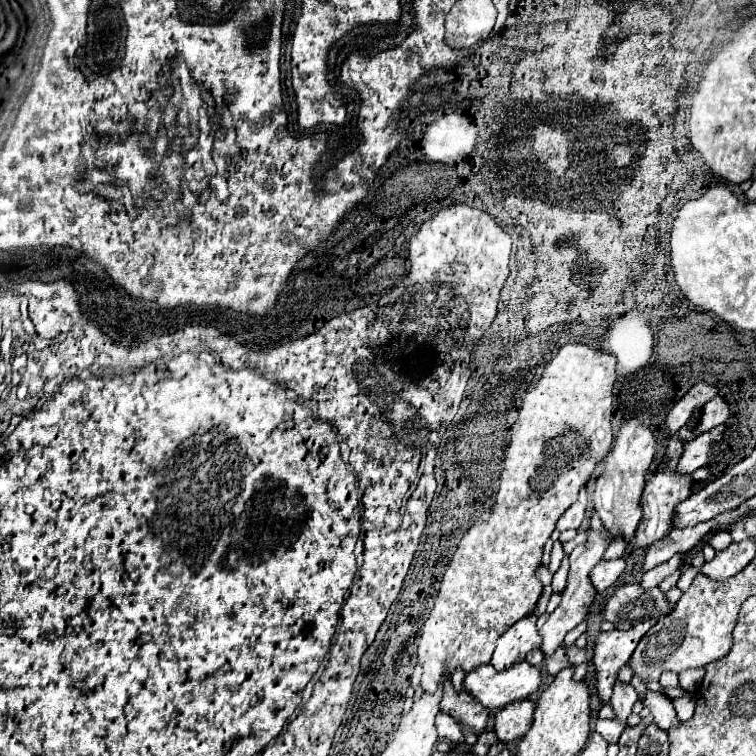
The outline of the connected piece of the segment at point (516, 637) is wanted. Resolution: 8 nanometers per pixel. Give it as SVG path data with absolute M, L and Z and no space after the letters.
M527 615L499 637L491 659L491 665L497 671L505 671L517 661L525 661L525 655L541 645L541 635L535 629L535 621L537 615Z

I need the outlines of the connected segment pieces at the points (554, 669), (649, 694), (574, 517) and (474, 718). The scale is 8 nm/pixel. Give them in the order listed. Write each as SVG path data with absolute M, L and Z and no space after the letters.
M559 647L553 655L549 655L545 659L545 671L547 671L547 675L557 675L567 665L569 663L567 663L567 657L565 657L565 647Z
M645 691L641 703L651 711L651 715L655 717L655 723L661 727L661 729L671 729L675 725L679 725L679 719L675 715L675 709L673 709L673 703L671 699L667 699L661 691Z
M581 489L579 493L579 499L575 501L575 505L571 505L563 515L561 519L557 521L557 529L559 531L565 531L565 529L579 529L583 517L585 517L585 509L587 509L587 493L585 489Z
M445 679L443 685L445 685L445 693L441 701L441 711L449 713L459 725L471 725L477 731L477 735L481 735L489 719L489 709L485 709L473 697L469 697L465 689L461 693L455 693L449 679Z

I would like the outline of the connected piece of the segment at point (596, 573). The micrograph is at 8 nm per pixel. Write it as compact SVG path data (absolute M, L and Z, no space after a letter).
M613 559L613 561L601 561L597 563L597 567L591 571L591 583L593 587L601 593L605 589L609 589L617 579L619 575L623 573L625 569L625 559Z

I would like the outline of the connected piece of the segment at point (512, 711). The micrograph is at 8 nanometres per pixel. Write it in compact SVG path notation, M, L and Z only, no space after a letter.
M529 699L509 703L503 709L499 709L493 715L493 719L495 719L493 731L497 735L497 741L513 743L513 741L519 741L521 737L525 737L525 733L531 727L531 721L533 721L533 709L535 709L535 703Z

